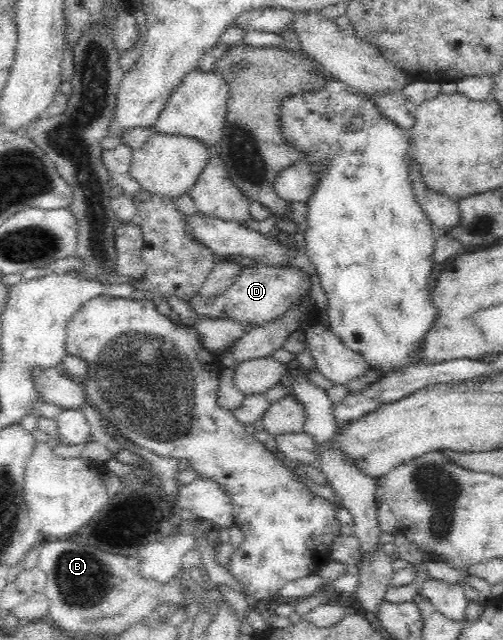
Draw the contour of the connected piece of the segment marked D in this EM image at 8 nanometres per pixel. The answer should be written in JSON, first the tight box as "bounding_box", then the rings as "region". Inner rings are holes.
{"bounding_box":[185,264,310,326],"region":[[[255,264],[244,266],[238,278],[222,294],[204,297],[198,291],[185,302],[196,316],[232,318],[244,326],[248,323],[261,325],[280,316],[300,297],[310,295],[310,286],[310,276],[296,267]]]}

